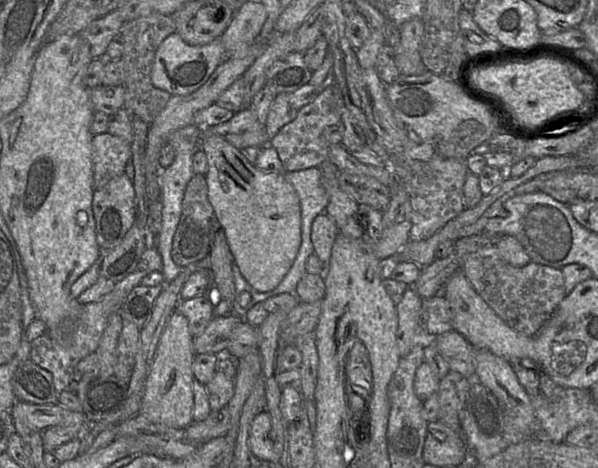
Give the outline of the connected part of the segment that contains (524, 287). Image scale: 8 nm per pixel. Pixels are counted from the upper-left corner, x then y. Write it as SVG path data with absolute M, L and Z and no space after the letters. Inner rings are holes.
M495 246L484 247L467 255L462 271L495 313L510 327L527 336L535 336L567 296L561 268L533 261L522 267L514 267L502 259Z

